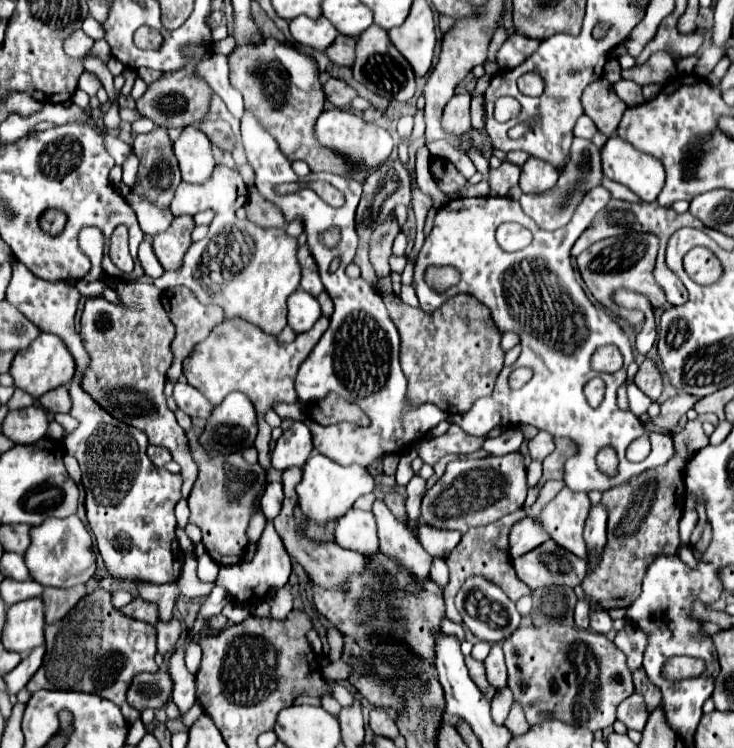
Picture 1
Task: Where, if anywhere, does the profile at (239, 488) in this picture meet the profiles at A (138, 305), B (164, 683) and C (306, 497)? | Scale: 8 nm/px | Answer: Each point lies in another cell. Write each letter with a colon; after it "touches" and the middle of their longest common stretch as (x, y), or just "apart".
A: touches (194, 462)
B: apart
C: apart

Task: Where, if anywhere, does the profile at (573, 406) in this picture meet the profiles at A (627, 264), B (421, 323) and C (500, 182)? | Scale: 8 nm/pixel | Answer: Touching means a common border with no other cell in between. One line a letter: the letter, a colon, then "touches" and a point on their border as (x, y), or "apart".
A: touches (605, 309)
B: touches (472, 296)
C: touches (498, 196)

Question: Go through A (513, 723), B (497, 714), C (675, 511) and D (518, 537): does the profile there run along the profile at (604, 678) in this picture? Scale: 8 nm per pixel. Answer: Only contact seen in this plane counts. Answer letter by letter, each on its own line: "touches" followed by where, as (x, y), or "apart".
A: touches (523, 711)
B: touches (512, 692)
C: touches (580, 628)
D: apart

